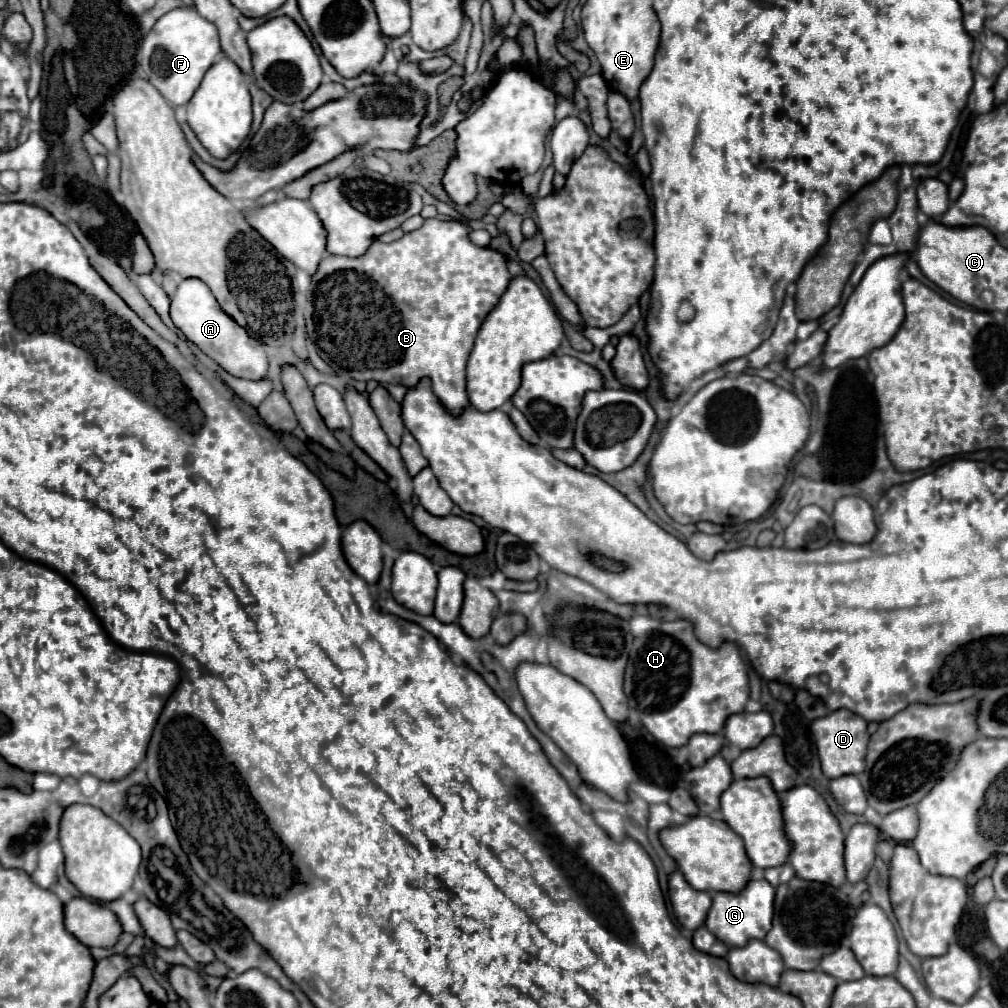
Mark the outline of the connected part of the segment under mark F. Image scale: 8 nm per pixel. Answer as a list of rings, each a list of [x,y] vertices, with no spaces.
[[[177,8],[167,12],[157,20],[153,30],[147,34],[141,50],[139,62],[147,74],[147,80],[163,94],[163,98],[173,104],[187,104],[201,84],[205,72],[223,56],[219,46],[217,28],[203,20],[195,8]]]

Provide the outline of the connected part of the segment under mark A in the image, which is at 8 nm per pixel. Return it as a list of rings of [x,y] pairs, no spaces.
[[[187,278],[177,286],[177,292],[171,300],[171,320],[187,336],[187,340],[191,340],[203,354],[213,358],[231,376],[247,380],[261,380],[267,376],[267,354],[263,344],[249,336],[245,328],[235,324],[235,320],[231,320],[231,316],[219,308],[215,296],[203,280]]]

